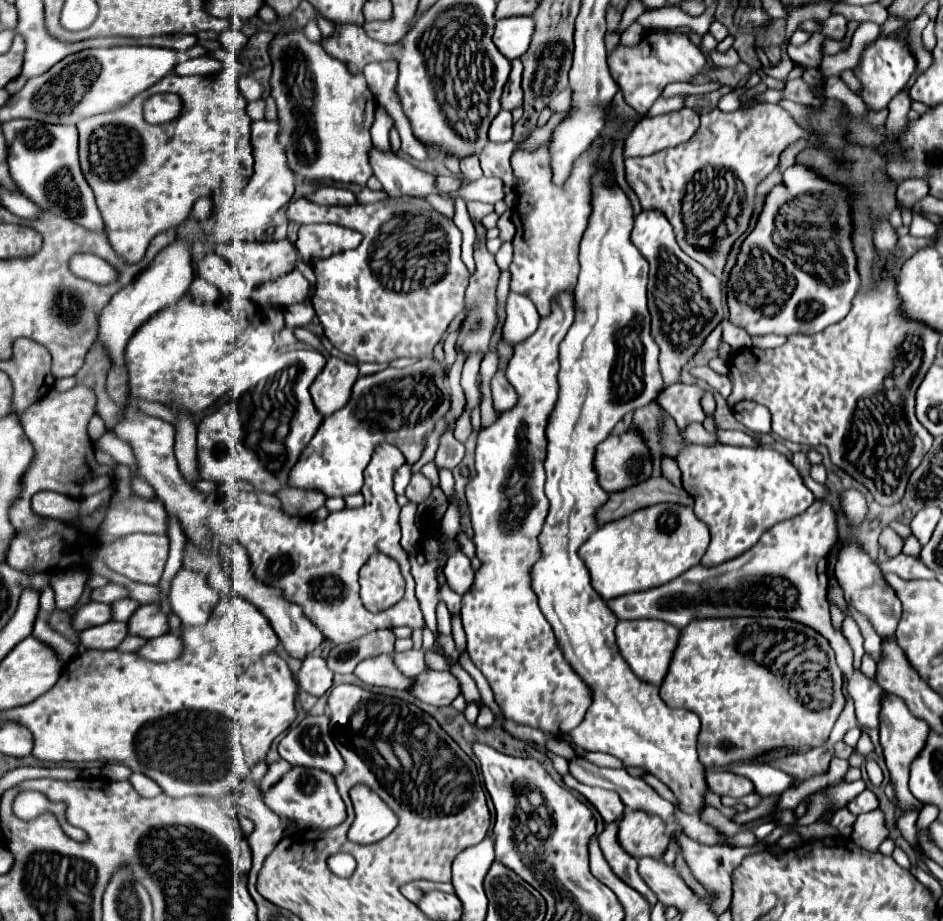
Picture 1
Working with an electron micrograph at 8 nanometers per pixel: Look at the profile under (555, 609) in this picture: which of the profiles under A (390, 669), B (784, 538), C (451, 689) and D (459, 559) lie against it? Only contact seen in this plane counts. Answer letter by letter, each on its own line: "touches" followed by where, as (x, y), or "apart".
A: apart
B: touches (612, 611)
C: apart
D: apart

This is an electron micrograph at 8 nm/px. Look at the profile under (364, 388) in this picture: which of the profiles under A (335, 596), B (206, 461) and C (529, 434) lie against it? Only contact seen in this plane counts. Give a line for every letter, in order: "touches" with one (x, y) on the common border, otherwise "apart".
A: touches (373, 453)
B: touches (302, 451)
C: apart

